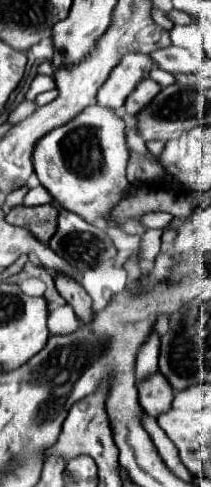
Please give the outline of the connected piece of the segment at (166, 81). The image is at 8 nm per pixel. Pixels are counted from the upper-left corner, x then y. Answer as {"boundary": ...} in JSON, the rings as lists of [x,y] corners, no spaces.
{"boundary":[[[153,69],[153,71],[151,71],[151,77],[153,77],[161,87],[167,87],[167,85],[175,83],[175,75],[169,73],[169,71],[163,71],[163,69]]]}

